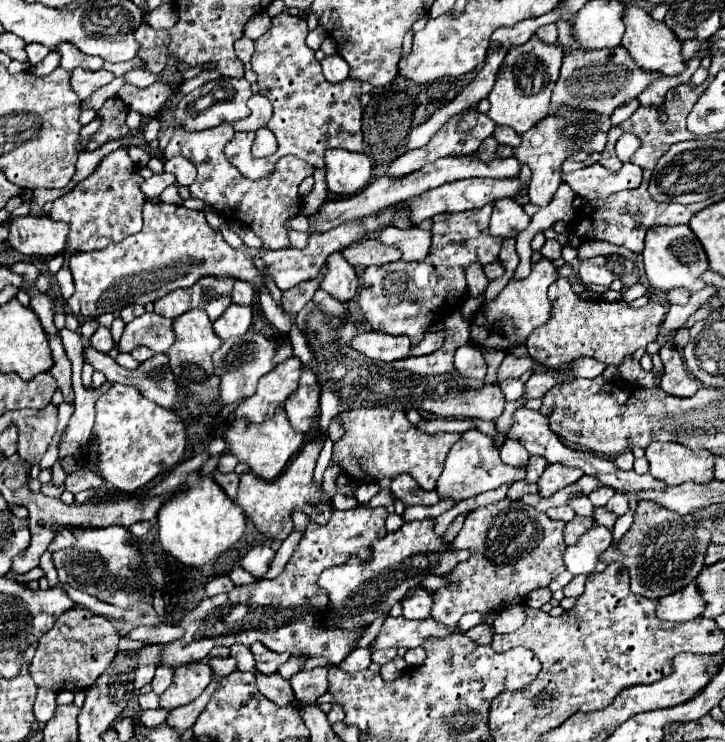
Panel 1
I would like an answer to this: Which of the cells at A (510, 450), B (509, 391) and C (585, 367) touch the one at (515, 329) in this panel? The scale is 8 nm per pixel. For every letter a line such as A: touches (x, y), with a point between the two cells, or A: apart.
A: apart
B: apart
C: apart

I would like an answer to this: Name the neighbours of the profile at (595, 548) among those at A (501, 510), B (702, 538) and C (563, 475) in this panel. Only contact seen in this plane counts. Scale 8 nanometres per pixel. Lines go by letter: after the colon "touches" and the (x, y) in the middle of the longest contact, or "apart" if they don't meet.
A: touches (562, 557)
B: touches (604, 552)
C: apart

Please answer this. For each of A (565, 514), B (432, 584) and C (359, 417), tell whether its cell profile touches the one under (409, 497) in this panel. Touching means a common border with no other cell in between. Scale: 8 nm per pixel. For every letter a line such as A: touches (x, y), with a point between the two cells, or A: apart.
A: apart
B: apart
C: touches (414, 482)

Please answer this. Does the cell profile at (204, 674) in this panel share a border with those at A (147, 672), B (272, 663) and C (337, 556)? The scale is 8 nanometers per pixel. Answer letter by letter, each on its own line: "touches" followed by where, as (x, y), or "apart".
A: apart
B: apart
C: touches (185, 663)

